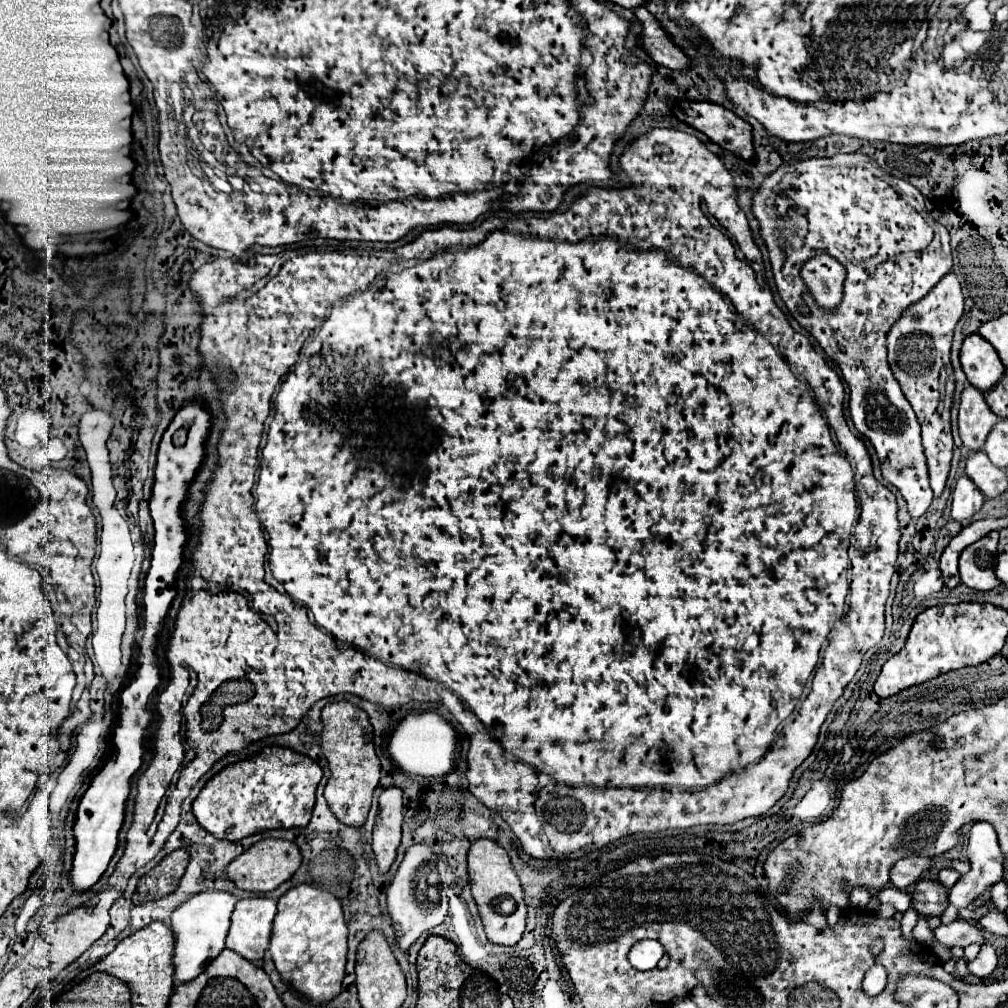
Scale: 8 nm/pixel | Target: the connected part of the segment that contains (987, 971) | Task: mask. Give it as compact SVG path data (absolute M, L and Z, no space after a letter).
M984 944L984 952L978 954L978 958L974 958L972 962L968 962L968 970L976 976L990 976L994 972L998 964L998 958L996 958L996 950L992 948L992 944Z

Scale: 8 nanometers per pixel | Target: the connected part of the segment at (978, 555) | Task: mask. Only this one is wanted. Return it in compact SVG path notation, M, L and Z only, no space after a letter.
M992 532L972 546L968 546L960 556L960 576L962 584L972 590L988 592L998 588L1002 582L996 578L996 558L998 558L998 532Z

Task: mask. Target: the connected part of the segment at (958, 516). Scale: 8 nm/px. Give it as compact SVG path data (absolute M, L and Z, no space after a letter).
M964 476L958 480L954 492L952 492L952 518L954 520L966 520L974 516L984 504L984 494Z

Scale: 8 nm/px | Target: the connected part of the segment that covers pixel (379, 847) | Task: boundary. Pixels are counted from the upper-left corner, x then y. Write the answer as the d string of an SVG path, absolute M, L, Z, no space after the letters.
M388 788L380 794L380 812L372 836L372 850L376 854L380 874L386 874L396 858L402 838L402 808L404 804L400 788Z

